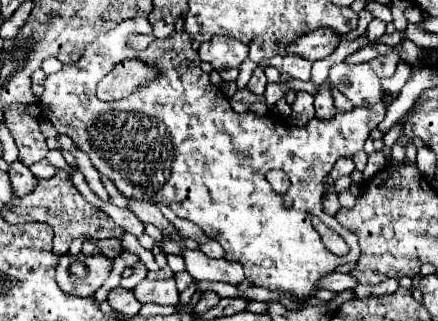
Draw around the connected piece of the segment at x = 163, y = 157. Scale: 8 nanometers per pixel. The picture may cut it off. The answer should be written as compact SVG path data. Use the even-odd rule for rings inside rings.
M136 17L122 21L108 33L102 33L92 45L86 47L86 53L78 63L64 65L62 71L48 75L44 81L44 93L38 97L38 105L44 117L52 121L58 133L72 137L72 141L84 153L88 153L92 165L98 169L100 175L108 177L126 197L164 205L178 217L196 223L210 239L218 241L224 247L226 259L244 263L246 277L260 287L294 293L294 297L306 299L312 297L312 291L316 289L316 281L320 277L334 271L334 267L338 265L358 261L360 247L356 235L344 229L334 217L326 217L322 213L322 195L326 191L324 177L330 173L332 165L340 157L352 159L354 153L364 147L364 141L386 117L388 105L384 101L376 103L374 107L356 107L350 113L336 113L332 119L324 121L314 117L308 121L306 127L288 127L272 113L266 113L266 117L254 111L246 111L240 115L232 109L226 93L210 83L208 73L200 69L198 51L192 49L192 39L186 31L172 31L166 39L154 39L144 55L126 49L128 33L152 35L152 25L146 17ZM132 57L156 69L158 75L146 81L126 99L100 101L96 97L98 81L112 69L112 65ZM270 169L282 169L288 173L292 181L288 195L280 195L270 187L270 183L266 181L266 173ZM312 217L324 221L348 243L350 253L346 257L336 257L324 247L320 233L312 225Z

